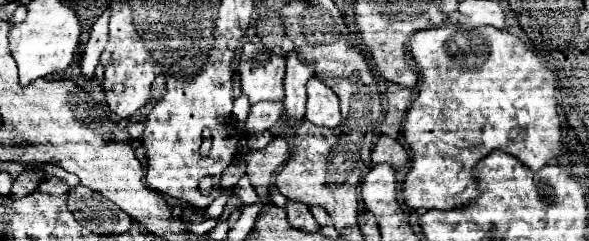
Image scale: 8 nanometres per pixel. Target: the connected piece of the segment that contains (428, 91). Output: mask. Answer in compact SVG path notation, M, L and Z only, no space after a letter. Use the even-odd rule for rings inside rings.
M441 25L417 31L409 41L411 55L419 71L419 95L405 115L403 133L413 151L411 171L405 177L403 199L411 209L455 209L471 203L479 195L479 183L473 175L481 157L495 149L515 155L523 165L539 171L551 159L561 155L561 113L557 103L559 89L547 89L553 71L549 71L527 43L497 27ZM473 181L473 191L467 187Z

